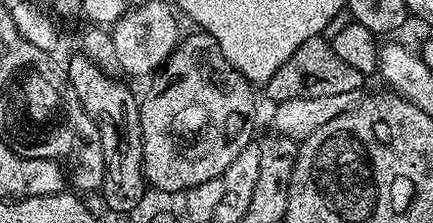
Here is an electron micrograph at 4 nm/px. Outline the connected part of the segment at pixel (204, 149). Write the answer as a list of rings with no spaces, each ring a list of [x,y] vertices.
[[[193,30],[193,35],[185,34],[180,42],[176,44],[172,56],[164,62],[164,66],[151,76],[152,84],[148,87],[144,99],[139,100],[140,105],[140,136],[142,137],[142,157],[144,158],[144,178],[149,188],[157,187],[160,191],[177,191],[183,193],[189,191],[194,185],[202,185],[202,181],[210,181],[223,176],[224,170],[230,165],[230,161],[234,161],[234,157],[238,157],[238,153],[242,153],[242,149],[246,149],[248,143],[253,142],[254,135],[252,130],[256,127],[256,95],[253,84],[248,82],[242,73],[238,73],[234,69],[234,65],[230,65],[230,61],[226,61],[226,57],[222,53],[222,49],[218,45],[218,41],[214,41],[214,37],[210,37],[204,31]]]

